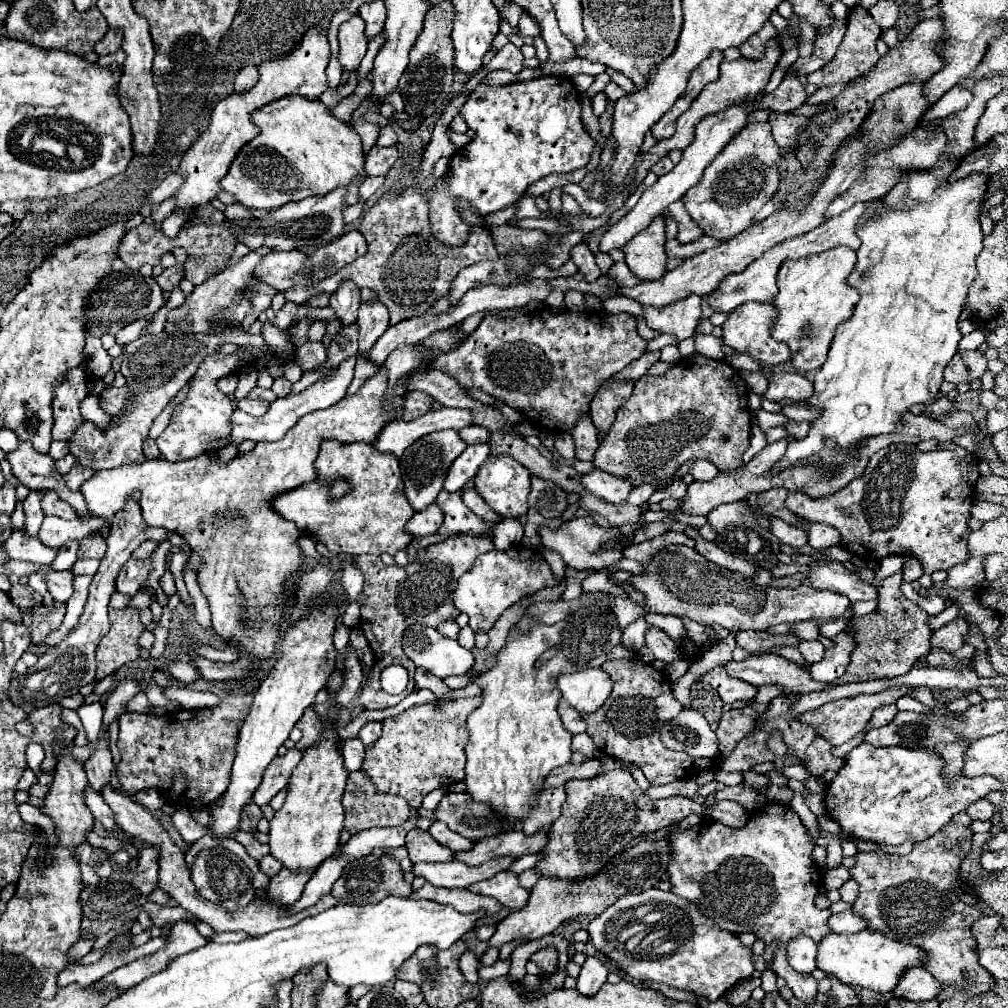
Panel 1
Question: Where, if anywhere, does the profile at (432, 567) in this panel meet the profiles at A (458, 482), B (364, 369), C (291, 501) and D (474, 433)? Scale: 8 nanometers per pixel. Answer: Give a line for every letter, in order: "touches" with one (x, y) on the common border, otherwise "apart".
A: apart
B: apart
C: touches (367, 553)
D: apart

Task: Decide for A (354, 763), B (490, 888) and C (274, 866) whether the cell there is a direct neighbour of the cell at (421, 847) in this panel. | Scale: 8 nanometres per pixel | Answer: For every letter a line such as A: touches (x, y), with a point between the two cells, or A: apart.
A: apart
B: apart
C: apart

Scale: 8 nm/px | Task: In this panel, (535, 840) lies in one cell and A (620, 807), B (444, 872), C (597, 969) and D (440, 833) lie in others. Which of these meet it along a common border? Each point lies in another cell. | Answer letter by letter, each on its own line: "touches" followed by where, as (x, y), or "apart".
A: touches (547, 841)
B: touches (484, 862)
C: apart
D: touches (466, 850)

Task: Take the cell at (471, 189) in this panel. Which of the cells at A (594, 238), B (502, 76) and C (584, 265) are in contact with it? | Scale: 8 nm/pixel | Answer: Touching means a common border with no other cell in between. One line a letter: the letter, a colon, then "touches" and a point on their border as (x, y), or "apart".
A: apart
B: touches (498, 85)
C: apart

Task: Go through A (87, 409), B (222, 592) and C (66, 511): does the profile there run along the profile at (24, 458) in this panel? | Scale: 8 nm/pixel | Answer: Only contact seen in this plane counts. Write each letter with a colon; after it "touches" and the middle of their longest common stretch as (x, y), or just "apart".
A: apart
B: touches (84, 499)
C: touches (64, 501)

